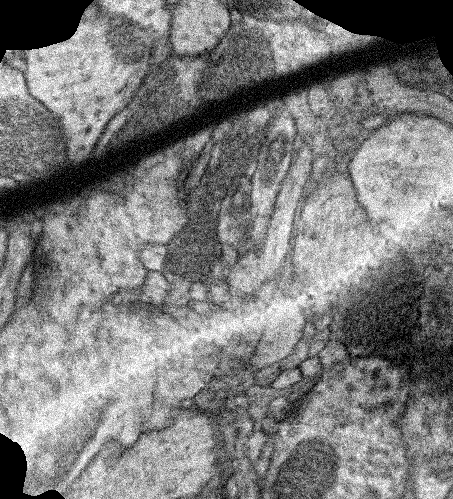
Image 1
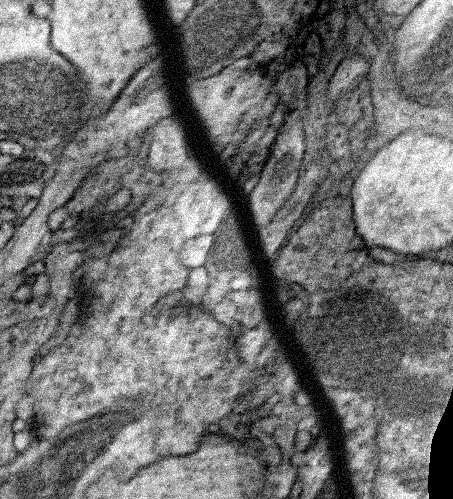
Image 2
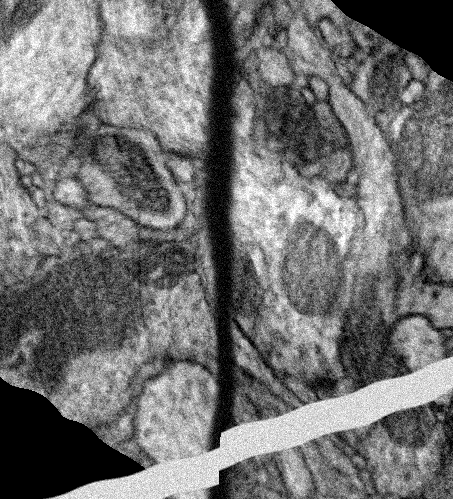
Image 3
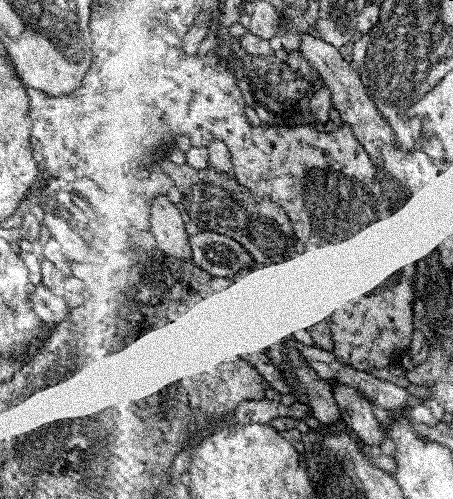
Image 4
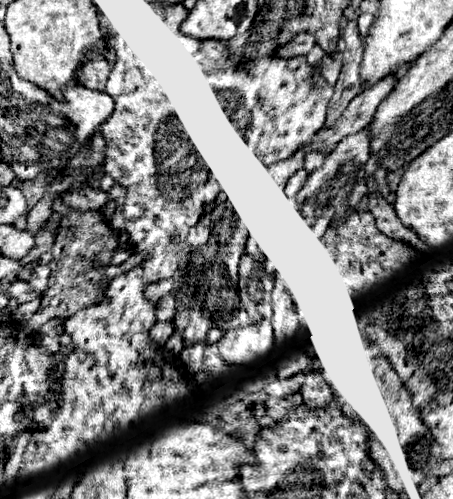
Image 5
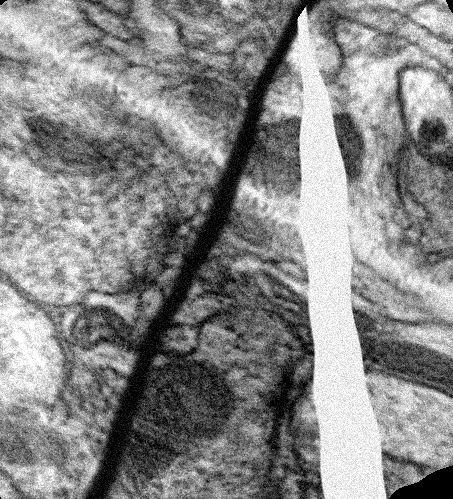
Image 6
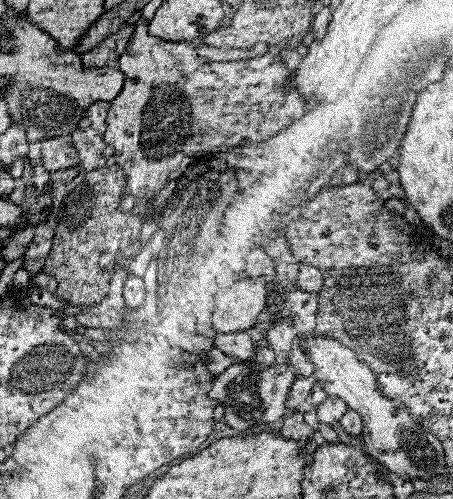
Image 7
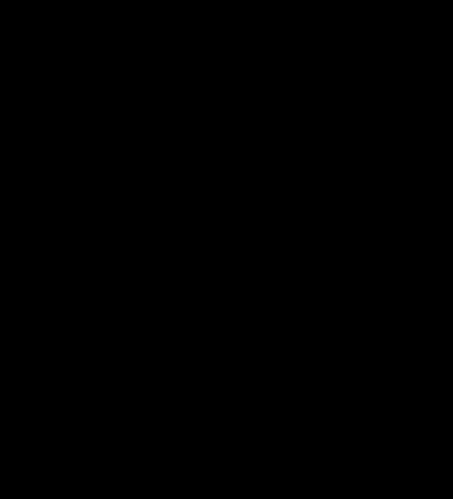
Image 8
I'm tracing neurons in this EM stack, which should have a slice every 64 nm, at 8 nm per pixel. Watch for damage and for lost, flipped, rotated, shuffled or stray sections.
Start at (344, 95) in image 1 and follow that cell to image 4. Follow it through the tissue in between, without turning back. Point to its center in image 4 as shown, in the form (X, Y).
(306, 389)

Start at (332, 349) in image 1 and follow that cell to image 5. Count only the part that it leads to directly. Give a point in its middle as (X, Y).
(317, 392)

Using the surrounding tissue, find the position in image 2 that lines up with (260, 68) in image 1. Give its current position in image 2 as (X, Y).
(240, 28)

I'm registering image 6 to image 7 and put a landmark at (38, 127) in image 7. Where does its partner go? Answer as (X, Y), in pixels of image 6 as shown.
(271, 25)

